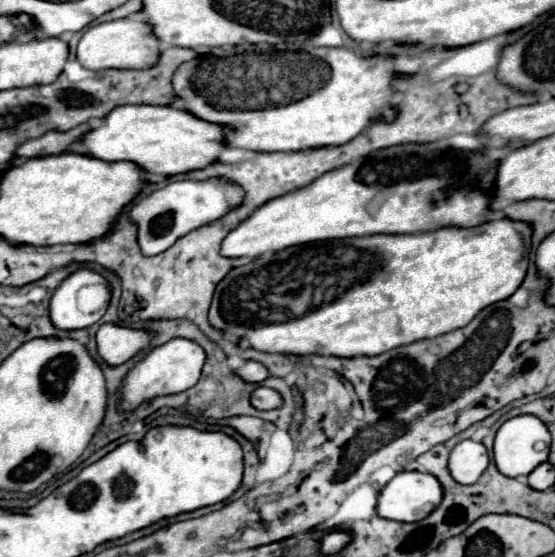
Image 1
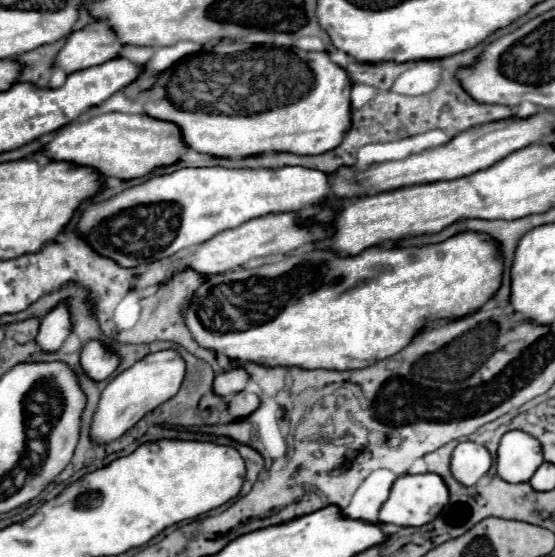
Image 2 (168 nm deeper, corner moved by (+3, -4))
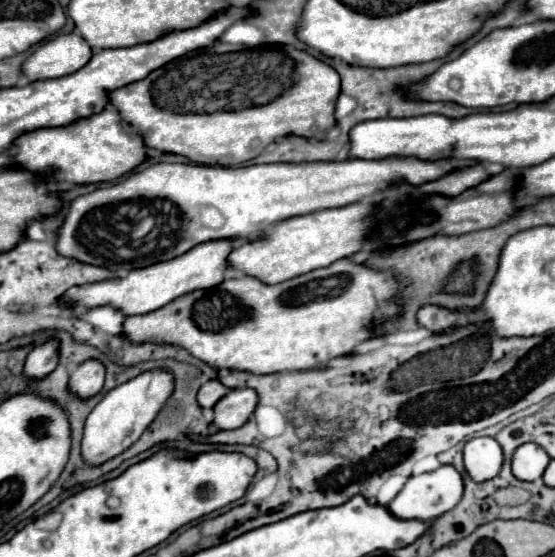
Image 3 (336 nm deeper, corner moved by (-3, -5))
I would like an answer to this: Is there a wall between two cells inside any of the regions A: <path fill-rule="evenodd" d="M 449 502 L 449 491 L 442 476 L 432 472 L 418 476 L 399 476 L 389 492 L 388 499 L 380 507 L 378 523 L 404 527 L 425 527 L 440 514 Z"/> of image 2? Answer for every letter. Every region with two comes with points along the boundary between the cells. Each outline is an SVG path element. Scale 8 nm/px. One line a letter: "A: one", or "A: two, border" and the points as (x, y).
A: one

